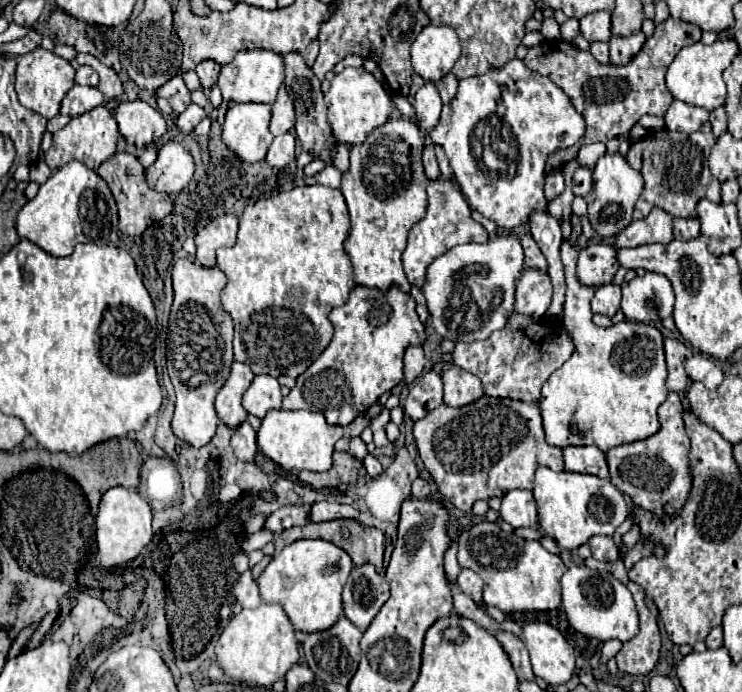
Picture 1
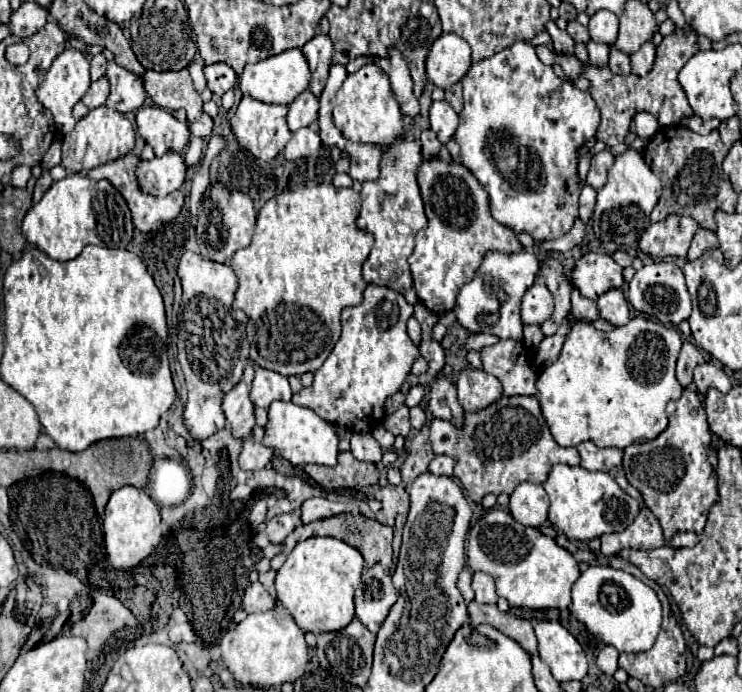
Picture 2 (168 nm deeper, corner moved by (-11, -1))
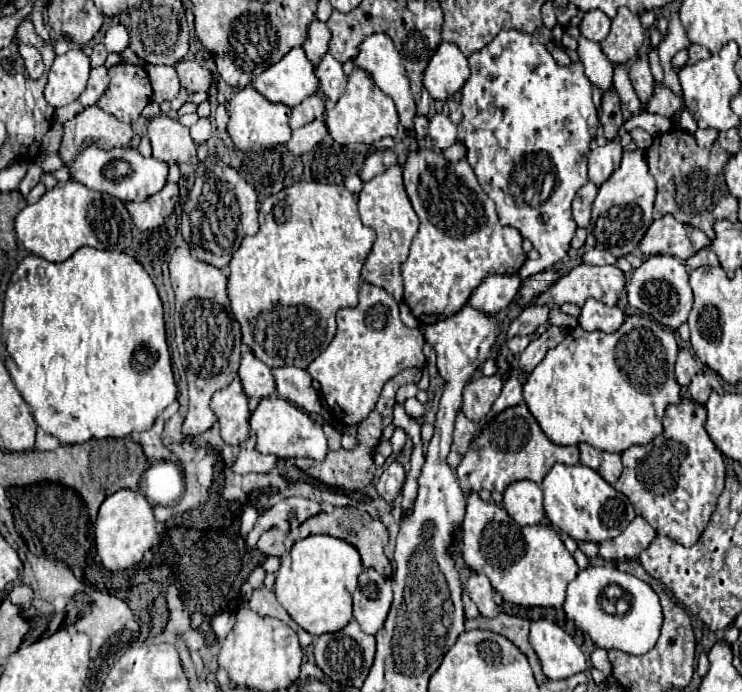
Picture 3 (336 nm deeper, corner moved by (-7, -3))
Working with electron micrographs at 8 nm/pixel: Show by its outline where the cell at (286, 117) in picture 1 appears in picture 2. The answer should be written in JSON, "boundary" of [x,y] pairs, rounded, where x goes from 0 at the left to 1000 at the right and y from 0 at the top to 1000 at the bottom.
{"boundary":[[[408,132],[392,152],[389,152],[389,166],[387,178],[389,186],[398,189],[403,184],[414,184],[427,172],[430,160],[430,143],[419,132]]]}

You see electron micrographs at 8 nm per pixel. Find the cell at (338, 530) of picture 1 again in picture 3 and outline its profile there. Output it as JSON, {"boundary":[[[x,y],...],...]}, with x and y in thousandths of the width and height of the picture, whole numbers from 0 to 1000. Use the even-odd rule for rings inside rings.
{"boundary":[[[454,733],[454,736],[449,736],[446,741],[422,744],[419,750],[414,750],[414,756],[408,756],[408,759],[403,762],[403,776],[408,779],[408,776],[414,776],[414,773],[430,773],[430,770],[435,770],[435,773],[446,773],[446,776],[457,776],[457,779],[462,779],[462,782],[470,782],[470,785],[484,796],[492,822],[495,822],[495,819],[503,819],[503,822],[508,822],[513,831],[527,834],[527,814],[524,814],[524,808],[522,808],[519,799],[516,799],[516,790],[519,790],[522,782],[524,782],[522,762],[519,762],[511,750],[503,750],[497,741],[487,741],[487,738],[481,741],[481,738],[484,738],[484,736],[478,736],[478,733]],[[462,736],[468,736],[470,744],[465,744]]]}

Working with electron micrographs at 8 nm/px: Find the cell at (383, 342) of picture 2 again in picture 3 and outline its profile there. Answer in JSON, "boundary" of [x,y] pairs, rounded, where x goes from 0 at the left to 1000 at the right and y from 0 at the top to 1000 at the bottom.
{"boundary":[[[489,409],[484,421],[484,441],[476,447],[457,447],[454,449],[454,484],[443,496],[443,501],[414,530],[416,542],[430,551],[430,565],[446,591],[449,603],[465,614],[484,614],[489,605],[497,603],[497,597],[505,591],[508,577],[513,571],[516,556],[530,548],[535,539],[540,539],[549,530],[570,530],[573,513],[570,513],[570,484],[565,475],[551,475],[538,461],[538,444],[535,435],[513,415],[505,415],[500,409]]]}

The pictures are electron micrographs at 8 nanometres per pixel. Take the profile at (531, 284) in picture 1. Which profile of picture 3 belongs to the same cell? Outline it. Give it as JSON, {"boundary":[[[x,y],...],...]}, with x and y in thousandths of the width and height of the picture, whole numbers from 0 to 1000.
{"boundary":[[[710,441],[699,458],[694,458],[686,470],[686,478],[683,478],[683,487],[691,487],[691,484],[713,484],[718,481],[726,470],[737,467],[740,461],[740,444],[737,441]]]}

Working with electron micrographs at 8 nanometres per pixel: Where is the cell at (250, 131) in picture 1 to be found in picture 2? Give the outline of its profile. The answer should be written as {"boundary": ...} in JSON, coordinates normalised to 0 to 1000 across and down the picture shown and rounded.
{"boundary":[[[330,137],[322,146],[309,178],[327,215],[338,218],[346,230],[368,230],[376,218],[381,218],[381,212],[392,201],[392,189],[387,184],[387,160],[389,160],[387,152],[365,152]]]}

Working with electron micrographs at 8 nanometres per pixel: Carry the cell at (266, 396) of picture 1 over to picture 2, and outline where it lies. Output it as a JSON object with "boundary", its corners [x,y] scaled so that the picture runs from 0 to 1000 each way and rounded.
{"boundary":[[[344,530],[344,548],[338,556],[338,579],[346,588],[360,591],[368,579],[373,577],[392,579],[392,574],[395,568],[384,542],[354,533],[354,530]]]}

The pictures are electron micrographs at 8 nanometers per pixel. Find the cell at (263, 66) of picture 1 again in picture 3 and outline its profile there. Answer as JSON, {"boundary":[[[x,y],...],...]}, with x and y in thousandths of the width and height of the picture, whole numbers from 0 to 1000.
{"boundary":[[[395,68],[376,91],[360,97],[338,117],[338,126],[365,149],[403,152],[430,129],[430,114],[406,68]]]}

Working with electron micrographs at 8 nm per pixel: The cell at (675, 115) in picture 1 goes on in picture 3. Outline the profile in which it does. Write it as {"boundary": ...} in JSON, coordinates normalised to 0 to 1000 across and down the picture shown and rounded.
{"boundary":[[[939,186],[937,201],[939,201],[939,210],[958,212],[964,207],[964,201],[966,201],[966,189],[964,186]]]}

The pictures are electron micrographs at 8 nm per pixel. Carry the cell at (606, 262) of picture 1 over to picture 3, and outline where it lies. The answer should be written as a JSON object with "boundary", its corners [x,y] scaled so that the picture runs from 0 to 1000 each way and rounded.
{"boundary":[[[783,380],[764,397],[753,400],[735,423],[726,426],[724,438],[772,438],[786,444],[786,438],[799,429],[815,441],[829,441],[834,423],[842,415],[842,397],[829,383],[791,383]]]}

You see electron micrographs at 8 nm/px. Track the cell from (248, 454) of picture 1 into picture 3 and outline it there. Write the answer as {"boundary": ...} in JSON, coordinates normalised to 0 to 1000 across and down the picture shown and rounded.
{"boundary":[[[338,623],[336,634],[330,640],[322,643],[322,660],[314,669],[314,681],[317,684],[363,684],[365,678],[371,678],[373,660],[371,658],[354,658],[344,649],[344,629]]]}

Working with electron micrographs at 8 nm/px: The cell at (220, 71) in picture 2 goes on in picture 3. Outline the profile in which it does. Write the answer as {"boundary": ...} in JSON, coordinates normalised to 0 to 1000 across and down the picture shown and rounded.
{"boundary":[[[249,85],[241,88],[236,94],[239,108],[247,120],[247,126],[255,134],[265,134],[265,132],[282,132],[282,137],[292,137],[292,111],[287,103],[282,103],[279,97],[274,97],[271,91],[265,91],[263,85]]]}

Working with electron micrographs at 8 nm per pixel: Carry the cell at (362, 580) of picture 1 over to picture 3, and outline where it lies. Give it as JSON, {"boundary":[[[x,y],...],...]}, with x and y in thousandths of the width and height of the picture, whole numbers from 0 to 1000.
{"boundary":[[[492,822],[476,857],[476,892],[492,915],[505,918],[516,906],[527,868],[527,840],[505,822]]]}

